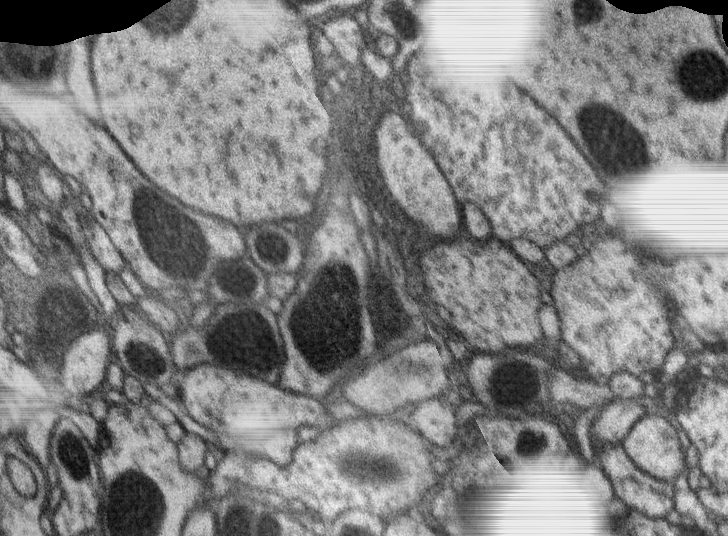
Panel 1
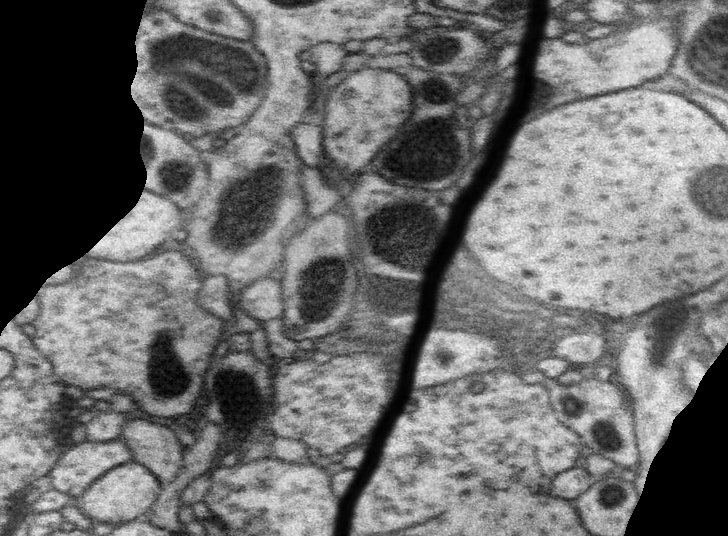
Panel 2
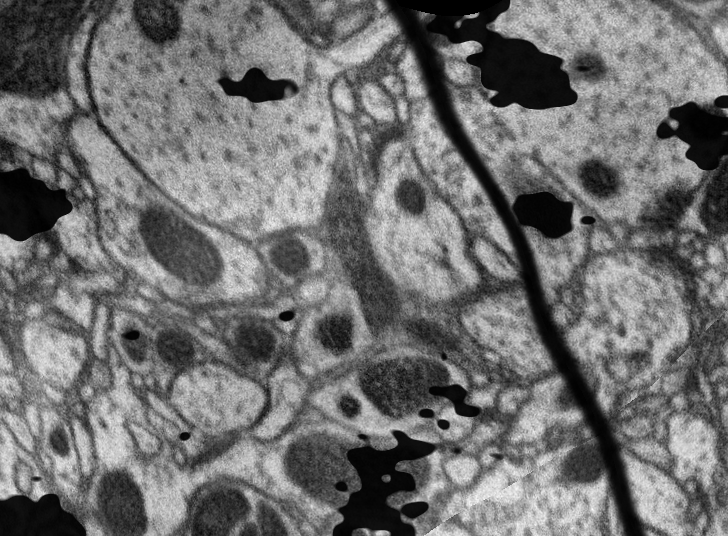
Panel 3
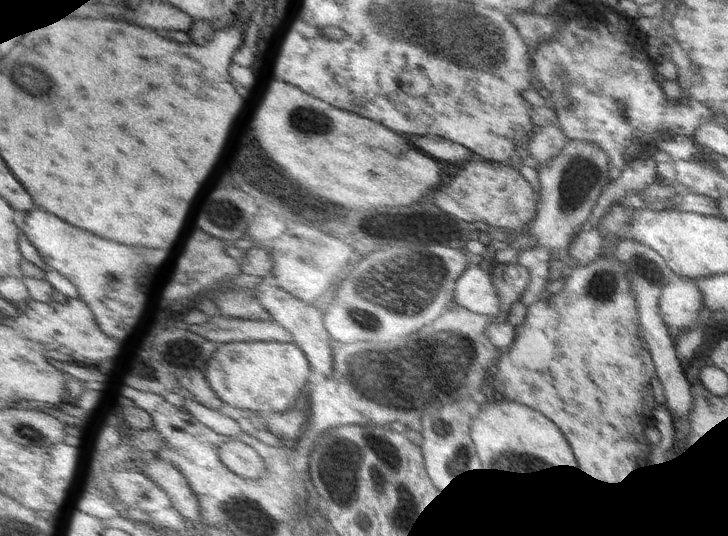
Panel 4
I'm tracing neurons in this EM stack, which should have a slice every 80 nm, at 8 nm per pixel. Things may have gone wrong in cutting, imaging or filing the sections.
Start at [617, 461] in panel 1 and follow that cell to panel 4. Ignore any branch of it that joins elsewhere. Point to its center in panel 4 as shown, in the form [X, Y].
[726, 293]

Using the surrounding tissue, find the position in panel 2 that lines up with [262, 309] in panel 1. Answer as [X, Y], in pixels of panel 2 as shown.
[452, 177]

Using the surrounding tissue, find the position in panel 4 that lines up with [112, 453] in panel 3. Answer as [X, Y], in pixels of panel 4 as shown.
[206, 478]

